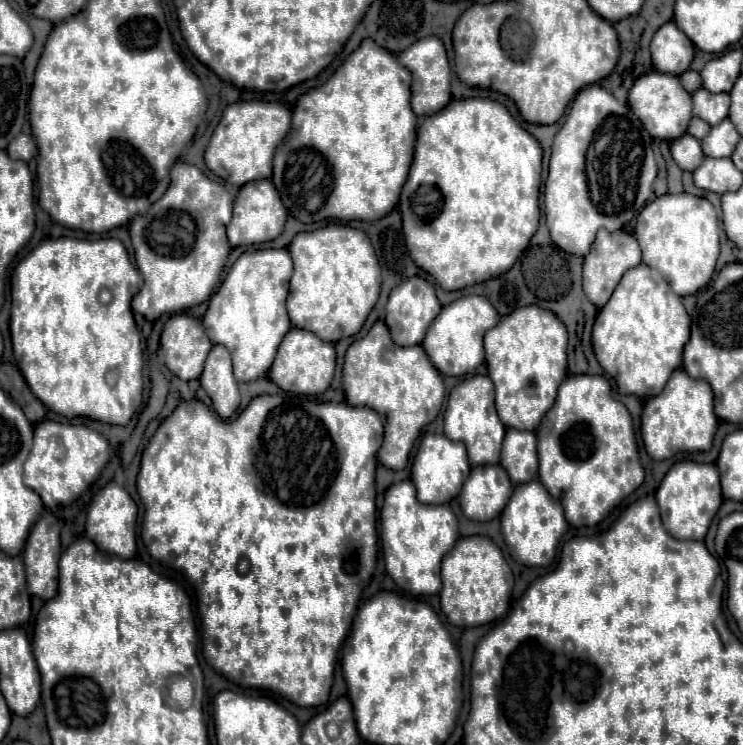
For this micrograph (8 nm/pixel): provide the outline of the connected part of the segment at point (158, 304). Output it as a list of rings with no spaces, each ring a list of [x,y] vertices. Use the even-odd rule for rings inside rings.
[[[177,162],[171,168],[171,186],[165,196],[151,204],[145,216],[135,216],[129,228],[135,264],[143,276],[143,286],[131,302],[135,312],[147,320],[157,320],[163,314],[183,312],[209,300],[231,252],[225,236],[231,208],[233,198],[227,188],[205,176],[197,166]]]

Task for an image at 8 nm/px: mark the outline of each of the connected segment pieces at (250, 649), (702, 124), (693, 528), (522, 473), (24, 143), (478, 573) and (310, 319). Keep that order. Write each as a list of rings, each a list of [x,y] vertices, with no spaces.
[[[295,394],[255,396],[249,406],[233,420],[221,420],[201,400],[181,402],[157,428],[155,436],[143,452],[141,470],[137,476],[137,492],[145,506],[141,538],[155,560],[185,574],[191,586],[197,590],[197,604],[201,604],[199,616],[203,632],[203,656],[227,680],[239,684],[243,689],[254,688],[277,693],[299,706],[321,706],[327,702],[339,646],[351,628],[359,598],[362,599],[363,590],[376,572],[377,560],[382,551],[379,537],[377,543],[377,528],[375,530],[375,468],[381,440],[383,422],[375,410],[355,408],[347,402],[309,402]]]
[[[693,118],[691,124],[689,124],[689,130],[687,130],[687,132],[689,132],[691,136],[695,136],[697,140],[701,140],[701,138],[705,138],[705,136],[709,134],[709,128],[711,128],[711,126],[709,126],[705,120],[701,120],[701,118]]]
[[[677,462],[665,474],[661,486],[657,488],[657,504],[661,510],[661,518],[663,518],[665,530],[673,538],[703,540],[721,502],[723,502],[723,496],[721,496],[721,486],[719,486],[719,476],[717,476],[715,464]]]
[[[507,428],[501,450],[501,466],[509,472],[513,484],[537,478],[537,436],[529,430]]]
[[[17,134],[9,146],[7,146],[7,154],[13,158],[13,160],[23,160],[23,162],[29,162],[35,154],[37,154],[37,146],[35,146],[35,140],[27,134]]]
[[[485,536],[459,538],[449,556],[441,564],[441,610],[453,626],[479,626],[493,622],[507,614],[513,588],[513,572],[505,564],[505,558],[497,544]]]
[[[331,224],[297,234],[289,244],[289,252],[295,264],[287,296],[291,324],[317,334],[325,342],[337,342],[357,334],[377,304],[381,288],[381,270],[365,232]]]

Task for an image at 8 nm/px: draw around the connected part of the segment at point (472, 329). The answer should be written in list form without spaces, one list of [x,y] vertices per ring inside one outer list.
[[[469,294],[463,296],[447,306],[443,306],[441,314],[433,320],[429,326],[423,348],[433,362],[433,366],[447,376],[463,376],[469,372],[475,372],[475,368],[485,360],[483,350],[483,336],[489,328],[493,328],[499,322],[497,310],[491,306],[491,302],[485,296]]]

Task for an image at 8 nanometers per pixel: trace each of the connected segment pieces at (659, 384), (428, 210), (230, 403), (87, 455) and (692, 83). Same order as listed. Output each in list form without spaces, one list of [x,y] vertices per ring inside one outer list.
[[[647,264],[631,268],[617,284],[611,300],[599,310],[593,326],[593,350],[607,374],[613,376],[621,394],[635,394],[637,398],[651,398],[661,392],[673,370],[681,366],[683,346],[689,340],[689,314],[683,308],[681,298],[669,288],[669,282]]]
[[[453,100],[441,112],[420,117],[413,164],[401,192],[401,196],[409,192],[409,200],[399,200],[405,242],[413,262],[431,272],[443,290],[465,288],[507,272],[527,248],[539,224],[541,158],[539,142],[495,100]]]
[[[213,346],[199,380],[203,390],[209,394],[215,412],[221,418],[229,418],[237,410],[241,398],[237,390],[237,380],[233,378],[231,356],[225,346]]]
[[[43,420],[35,426],[35,440],[31,454],[25,462],[23,480],[33,488],[47,508],[57,508],[75,502],[101,474],[109,462],[109,442],[99,432],[87,426],[61,424]]]
[[[695,70],[683,72],[683,74],[679,76],[679,80],[681,80],[683,88],[685,88],[689,94],[693,94],[695,90],[701,88],[701,76],[699,76],[699,72],[695,72]]]

